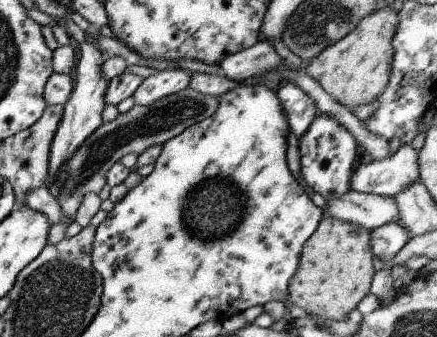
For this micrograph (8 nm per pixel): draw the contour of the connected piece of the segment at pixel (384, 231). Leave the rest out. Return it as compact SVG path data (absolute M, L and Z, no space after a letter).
M400 221L382 225L370 233L373 255L384 263L389 263L410 238L411 232Z

